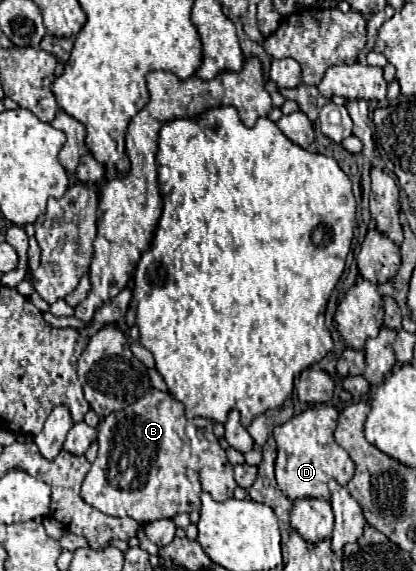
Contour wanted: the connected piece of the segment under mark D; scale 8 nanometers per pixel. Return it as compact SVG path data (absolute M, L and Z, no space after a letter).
M312 406L306 412L290 418L286 424L274 428L278 446L276 482L280 492L294 500L302 498L330 498L328 482L342 480L342 486L354 476L354 462L349 454L334 440L338 412L334 406Z

